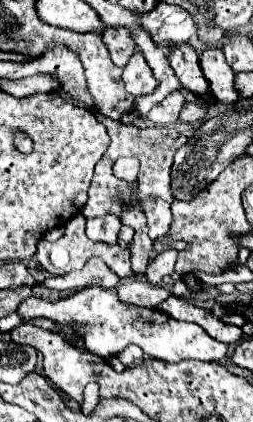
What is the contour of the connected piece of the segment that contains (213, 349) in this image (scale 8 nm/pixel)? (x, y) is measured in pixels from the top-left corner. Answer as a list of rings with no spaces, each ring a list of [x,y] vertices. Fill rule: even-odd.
[[[98,286],[84,288],[82,292],[76,292],[74,296],[66,300],[58,300],[58,302],[48,302],[38,296],[28,298],[20,304],[18,314],[24,320],[46,316],[50,320],[74,320],[74,324],[86,324],[86,332],[82,332],[84,348],[102,358],[116,356],[130,344],[140,346],[146,356],[152,356],[164,362],[178,362],[184,358],[224,362],[224,356],[228,352],[228,344],[210,338],[198,324],[178,322],[170,318],[168,314],[164,314],[162,310],[150,310],[150,308],[140,308],[134,304],[120,302],[116,292],[110,292]]]

